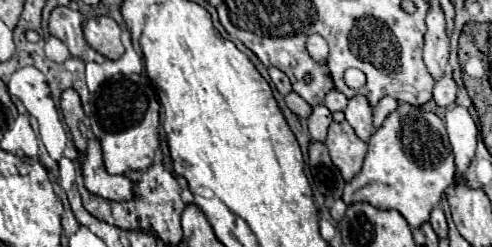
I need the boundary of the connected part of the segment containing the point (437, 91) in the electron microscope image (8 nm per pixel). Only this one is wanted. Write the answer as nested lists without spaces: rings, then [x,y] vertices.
[[[444,75],[440,81],[434,85],[434,101],[438,107],[450,107],[456,99],[456,83],[452,75]]]

